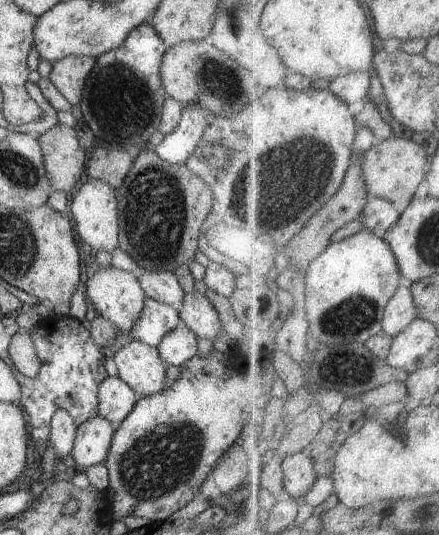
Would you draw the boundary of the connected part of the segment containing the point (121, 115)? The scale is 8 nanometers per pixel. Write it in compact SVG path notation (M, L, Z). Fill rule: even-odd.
M147 22L133 28L121 46L107 51L95 60L91 74L85 80L81 98L81 112L93 134L109 146L129 148L145 144L161 124L166 98L159 76L166 51L165 40Z

